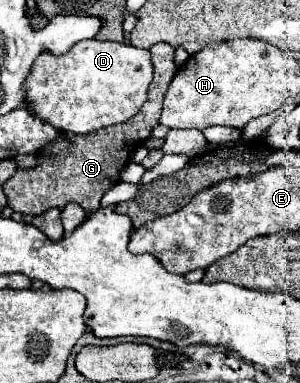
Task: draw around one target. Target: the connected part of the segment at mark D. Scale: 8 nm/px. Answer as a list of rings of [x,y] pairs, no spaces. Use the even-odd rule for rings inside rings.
[[[83,39],[67,53],[55,57],[41,53],[23,81],[25,107],[39,119],[59,131],[93,133],[101,127],[131,119],[147,99],[147,87],[153,79],[151,53],[133,45]]]

